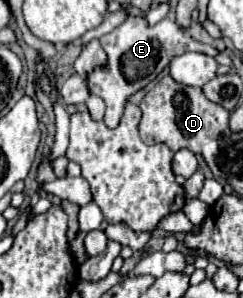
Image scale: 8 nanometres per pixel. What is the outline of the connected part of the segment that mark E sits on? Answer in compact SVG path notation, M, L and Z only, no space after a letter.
M126 17L122 25L118 25L114 31L106 33L100 39L100 45L108 55L108 63L104 67L94 69L88 75L88 89L92 95L98 95L104 99L106 103L104 125L110 129L118 127L128 97L140 91L142 87L146 87L150 81L154 81L176 55L182 55L188 51L200 51L214 57L218 53L212 45L198 43L196 39L192 39L188 33L184 33L178 27L176 21L168 17L156 25L148 25L144 17Z

